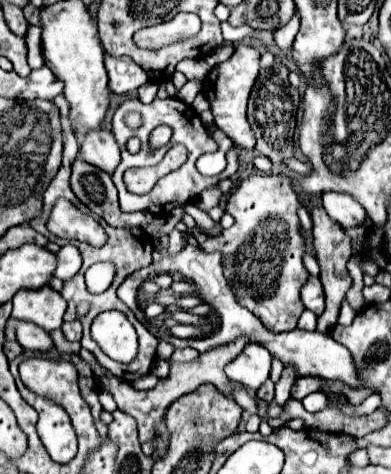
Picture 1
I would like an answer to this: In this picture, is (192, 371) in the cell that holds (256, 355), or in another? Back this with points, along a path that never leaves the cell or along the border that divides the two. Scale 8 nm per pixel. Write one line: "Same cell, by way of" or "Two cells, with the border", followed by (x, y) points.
Two cells, with the border (245, 388), (240, 383), (233, 383), (226, 376), (224, 368), (236, 356), (240, 355), (240, 352), (249, 342)

